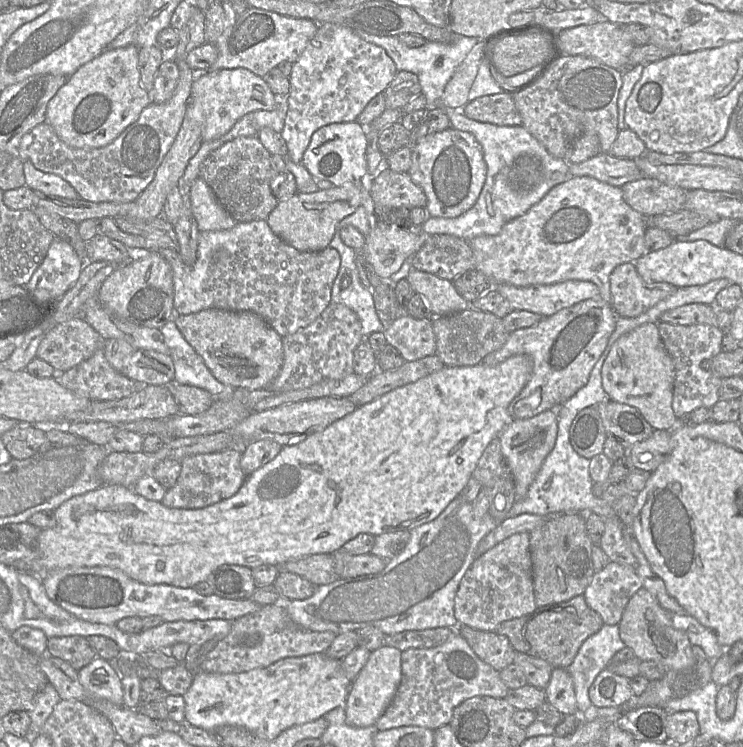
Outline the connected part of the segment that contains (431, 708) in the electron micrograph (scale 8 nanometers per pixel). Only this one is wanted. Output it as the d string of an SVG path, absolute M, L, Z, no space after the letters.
M458 631L438 647L401 651L401 668L399 687L375 723L379 731L401 726L435 730L450 723L453 710L464 700L474 696L505 698L510 690L502 681L500 671L483 662Z

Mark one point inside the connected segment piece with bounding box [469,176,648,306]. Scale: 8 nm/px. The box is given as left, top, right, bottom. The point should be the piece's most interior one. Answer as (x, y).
(582, 229)

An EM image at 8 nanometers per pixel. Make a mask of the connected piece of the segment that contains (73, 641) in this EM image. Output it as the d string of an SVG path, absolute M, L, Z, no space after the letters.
M74 635L48 638L46 655L61 658L79 671L88 665L97 653L86 637Z

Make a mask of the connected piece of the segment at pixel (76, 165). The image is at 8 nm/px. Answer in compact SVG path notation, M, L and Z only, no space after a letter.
M194 9L186 24L178 30L178 34L175 61L179 68L179 79L174 94L167 102L151 103L143 109L134 123L110 144L101 148L71 148L57 136L47 122L43 122L22 137L16 156L31 162L40 171L60 176L75 188L81 199L91 202L136 201L152 182L181 127L196 77L196 72L186 63L186 57L191 50L206 43L205 12Z

